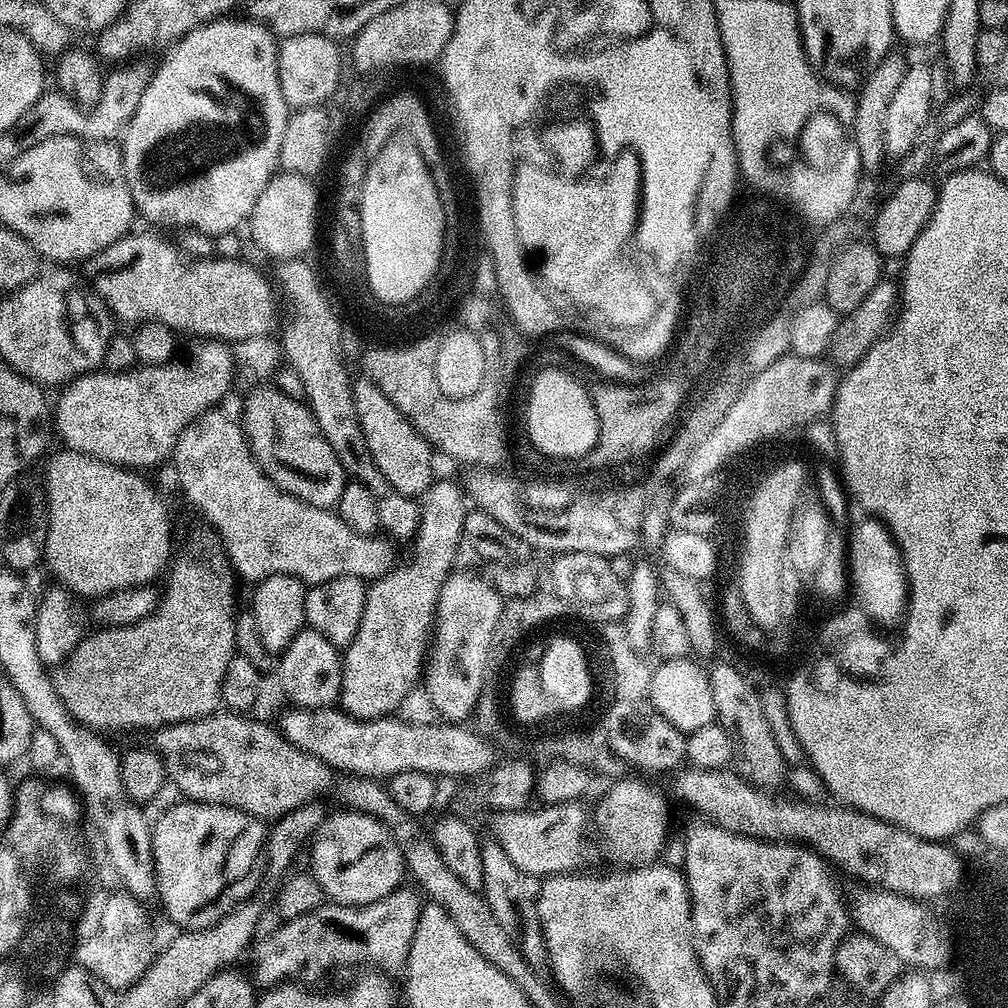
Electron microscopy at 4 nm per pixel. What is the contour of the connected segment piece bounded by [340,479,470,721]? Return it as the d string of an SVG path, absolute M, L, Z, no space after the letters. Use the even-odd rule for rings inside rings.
M437 479L429 489L426 506L423 505L421 509L419 530L412 544L414 558L402 568L395 567L387 576L381 577L368 588L367 605L364 607L359 632L343 657L340 706L348 715L364 721L387 719L397 713L394 711L413 692L419 678L421 681L441 590L457 567L456 560L465 539L465 522L470 511L470 504L467 504L465 497L467 495L461 485L459 487L450 480Z

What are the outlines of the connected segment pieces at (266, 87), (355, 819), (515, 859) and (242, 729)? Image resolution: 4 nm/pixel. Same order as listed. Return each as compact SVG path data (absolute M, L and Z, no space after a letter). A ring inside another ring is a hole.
M221 18L218 20L211 21L207 24L200 25L192 32L189 32L183 40L179 41L171 49L172 57L161 66L160 69L155 69L154 75L149 79L148 89L146 94L142 94L142 102L138 106L138 110L134 114L134 118L129 122L126 131L123 133L122 141L122 151L124 154L124 176L128 180L128 189L132 195L132 205L136 207L137 213L142 217L145 216L152 224L161 224L164 228L182 228L181 230L191 230L193 232L202 232L210 237L226 236L235 233L236 228L240 228L249 223L252 218L252 211L254 206L258 202L258 198L262 194L262 190L266 190L266 186L271 182L272 177L277 175L278 169L280 168L280 151L282 150L282 134L286 134L286 126L288 125L288 118L290 115L290 109L286 98L282 98L282 90L280 89L280 83L278 82L278 40L277 37L272 35L272 31L262 24L256 23L255 20L251 18L243 18L244 20L232 20L236 18Z
M347 810L337 816L329 815L320 824L312 844L311 875L320 884L321 890L329 901L340 906L363 906L377 904L379 900L392 895L401 887L400 879L406 876L404 852L395 836L384 827L382 821L375 816L367 816L364 812Z
M577 802L544 806L541 812L501 812L492 824L496 831L495 839L510 862L525 877L547 878L575 873L583 869L580 867L592 856L592 840L588 837L590 812L583 806L583 803Z
M213 714L202 720L187 720L181 724L166 724L155 729L151 747L164 762L164 770L169 781L176 783L187 799L202 804L221 804L223 808L236 808L264 822L272 822L291 812L321 799L323 792L332 788L333 769L324 764L314 754L298 750L284 739L275 727L260 720L248 720L244 714Z

